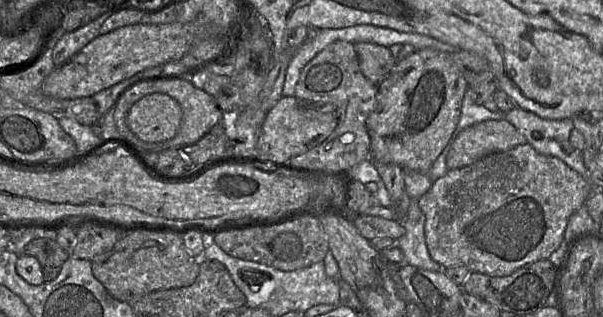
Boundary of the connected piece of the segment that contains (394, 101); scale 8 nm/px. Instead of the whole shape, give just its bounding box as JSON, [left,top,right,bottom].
[366,48,466,173]

